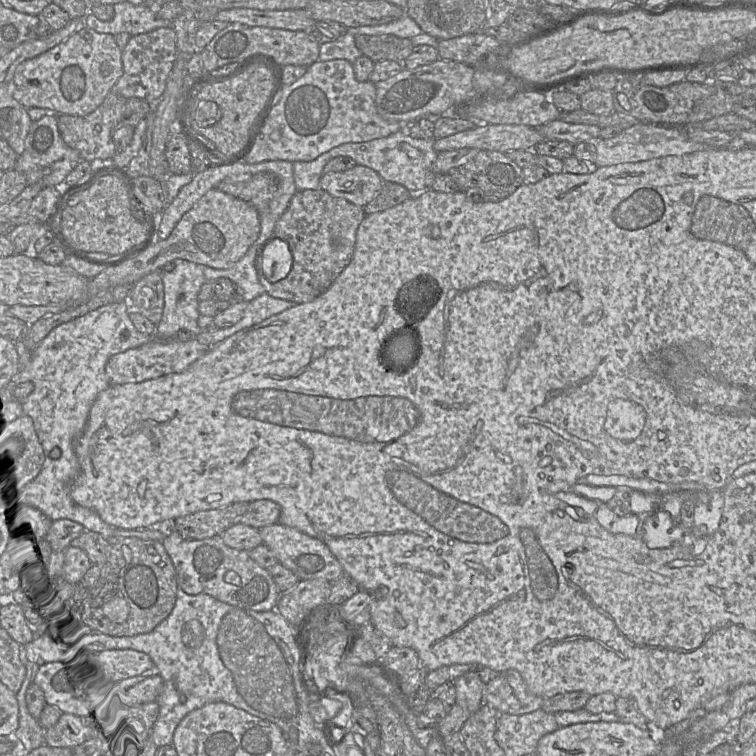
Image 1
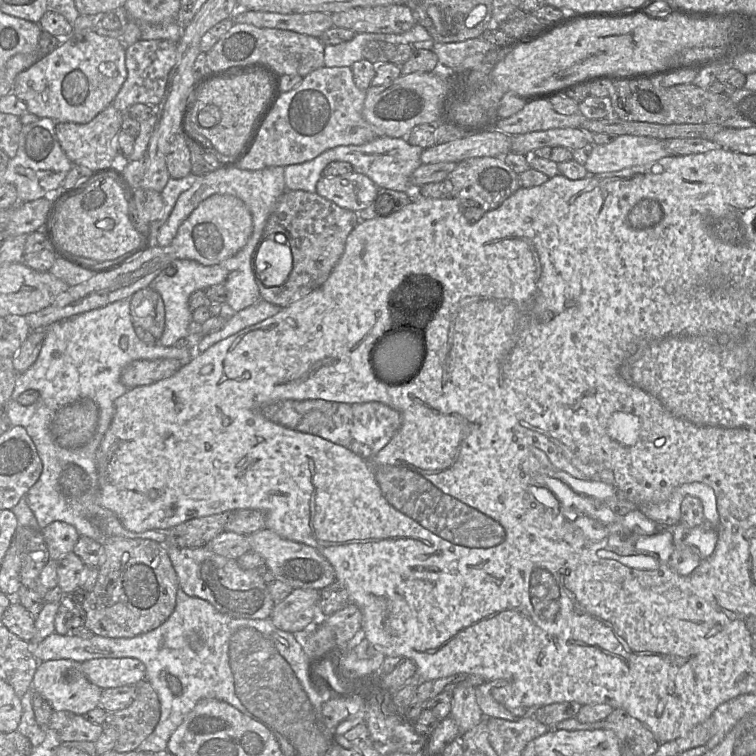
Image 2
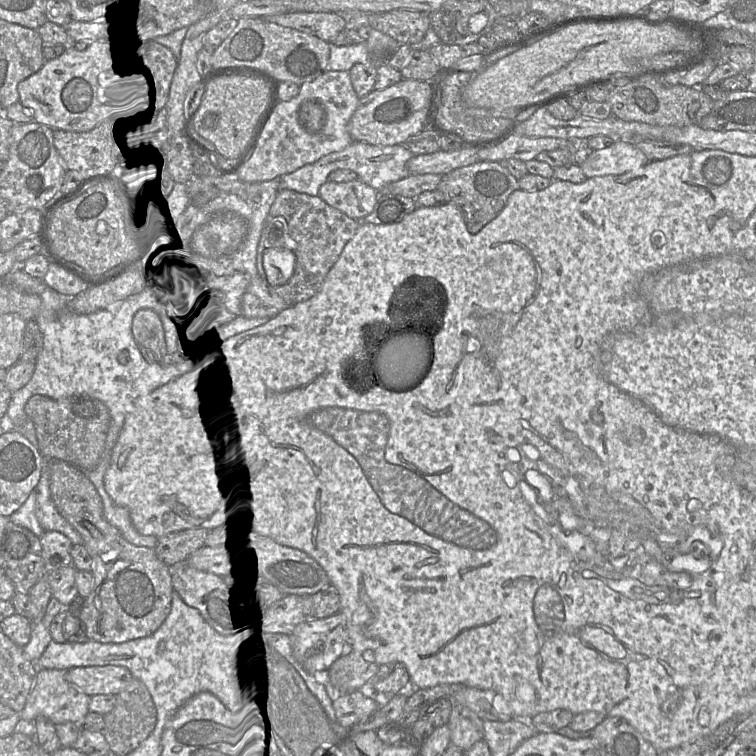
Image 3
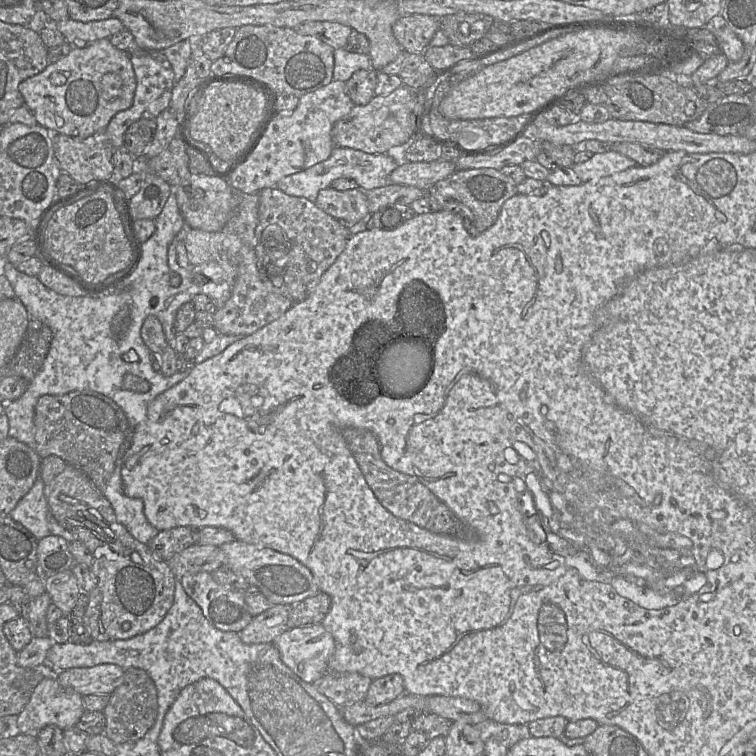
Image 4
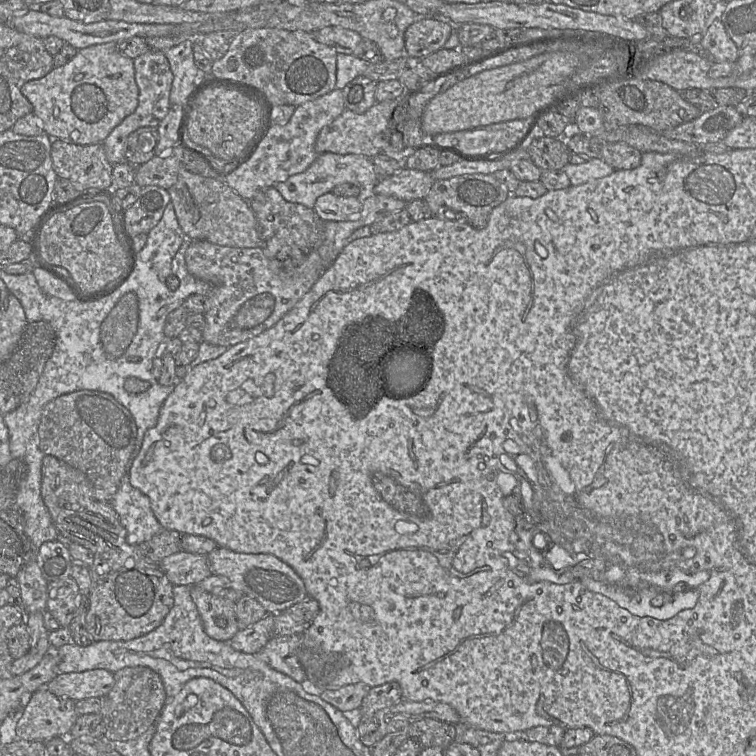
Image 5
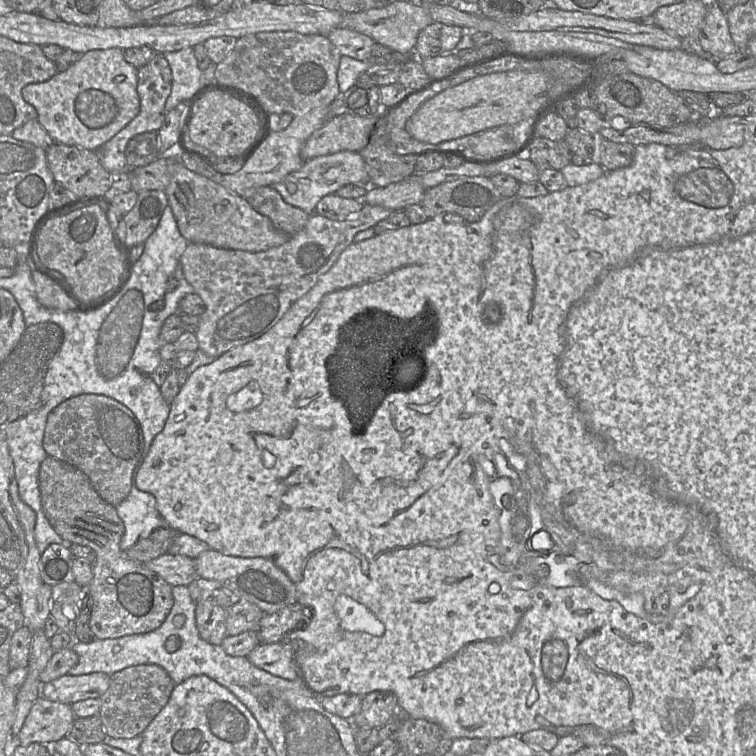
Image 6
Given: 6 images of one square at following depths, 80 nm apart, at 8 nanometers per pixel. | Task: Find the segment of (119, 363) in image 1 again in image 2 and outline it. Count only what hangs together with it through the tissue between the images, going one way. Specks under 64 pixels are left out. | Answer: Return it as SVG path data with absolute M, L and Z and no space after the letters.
M175 358L135 360L123 369L120 381L128 389L152 384L172 376L189 362Z

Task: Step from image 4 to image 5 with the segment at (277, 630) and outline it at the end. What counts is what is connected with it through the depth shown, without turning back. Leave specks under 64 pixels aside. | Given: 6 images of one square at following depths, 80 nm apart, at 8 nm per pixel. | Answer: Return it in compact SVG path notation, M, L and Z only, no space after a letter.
M266 614L254 624L240 629L227 643L235 650L256 654L273 636L274 614Z

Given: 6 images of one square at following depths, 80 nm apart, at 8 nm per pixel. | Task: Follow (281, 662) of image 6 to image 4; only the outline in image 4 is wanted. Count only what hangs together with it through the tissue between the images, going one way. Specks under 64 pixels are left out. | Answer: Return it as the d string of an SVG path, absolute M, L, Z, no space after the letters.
M321 623L286 630L272 642L281 660L303 681L313 683L328 673L328 665L335 651L335 640Z

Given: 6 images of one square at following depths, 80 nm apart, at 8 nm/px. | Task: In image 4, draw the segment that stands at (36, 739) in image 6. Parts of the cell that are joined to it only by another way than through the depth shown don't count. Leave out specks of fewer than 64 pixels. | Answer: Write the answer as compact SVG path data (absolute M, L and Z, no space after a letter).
M47 674L18 714L20 733L37 735L47 725L56 725L63 731L74 727L85 712L82 698L74 690L61 686L53 674Z

